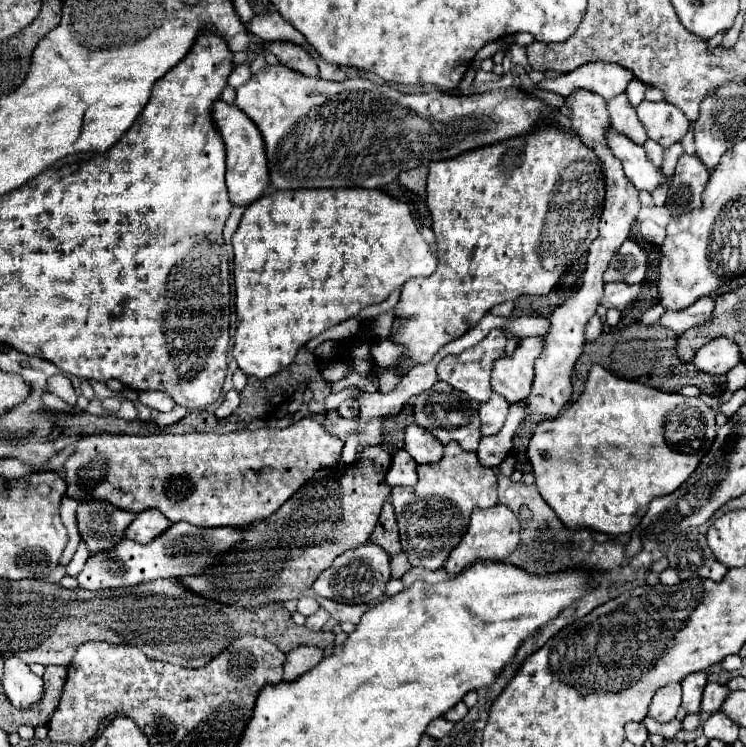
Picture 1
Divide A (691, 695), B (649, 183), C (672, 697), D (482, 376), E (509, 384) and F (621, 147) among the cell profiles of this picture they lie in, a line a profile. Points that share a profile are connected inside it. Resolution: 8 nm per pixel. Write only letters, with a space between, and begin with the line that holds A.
A
B F
C
D
E

